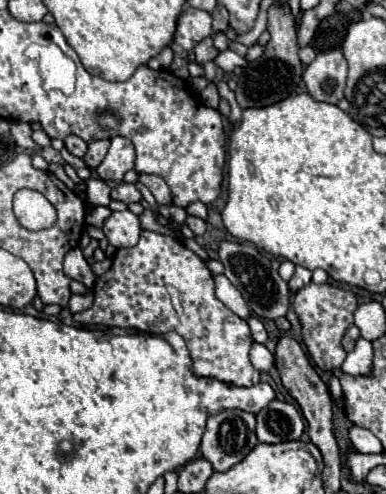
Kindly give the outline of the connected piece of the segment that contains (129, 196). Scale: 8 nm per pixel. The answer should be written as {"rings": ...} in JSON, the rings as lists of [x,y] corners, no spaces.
{"rings":[[[118,184],[112,188],[112,194],[110,194],[112,200],[120,200],[124,204],[130,204],[130,202],[140,202],[142,200],[142,194],[136,190],[134,184]]]}

